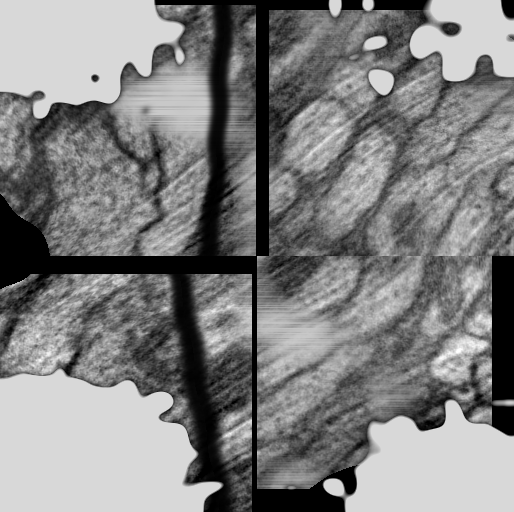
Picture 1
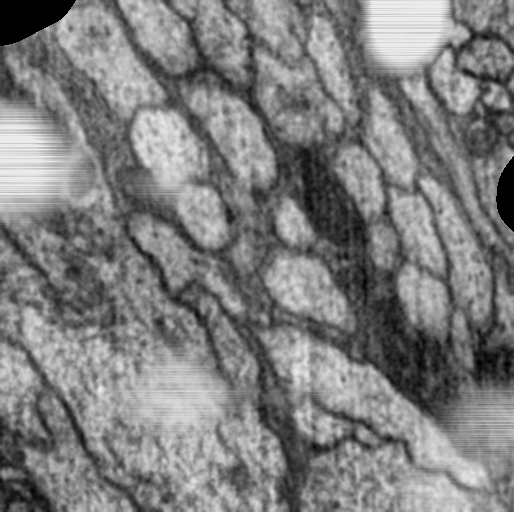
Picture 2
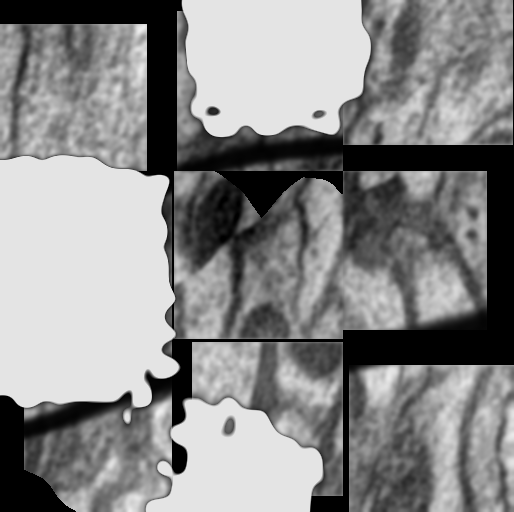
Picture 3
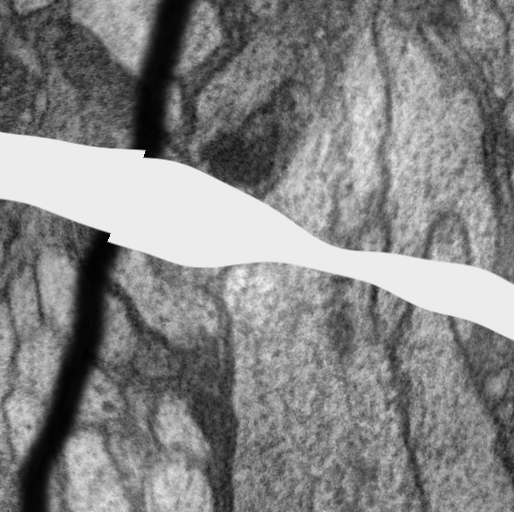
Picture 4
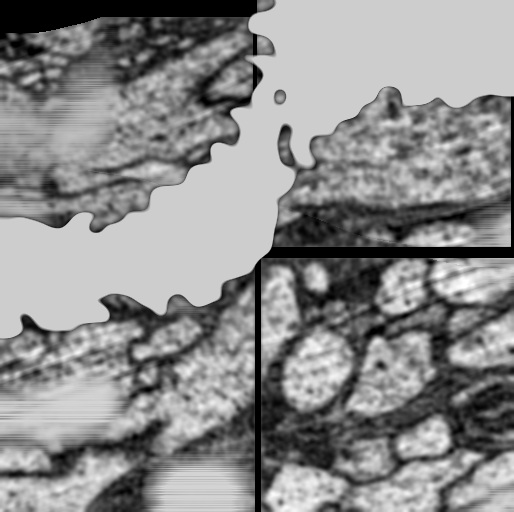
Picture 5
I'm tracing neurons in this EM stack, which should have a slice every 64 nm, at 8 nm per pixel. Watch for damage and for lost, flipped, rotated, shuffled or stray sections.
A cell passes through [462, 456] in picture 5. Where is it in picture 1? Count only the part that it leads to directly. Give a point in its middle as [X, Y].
[281, 360]

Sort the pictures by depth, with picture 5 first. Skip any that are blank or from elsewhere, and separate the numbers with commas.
5, 3, 4, 1, 2

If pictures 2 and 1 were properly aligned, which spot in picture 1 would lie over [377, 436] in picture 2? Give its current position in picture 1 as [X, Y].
[155, 192]

